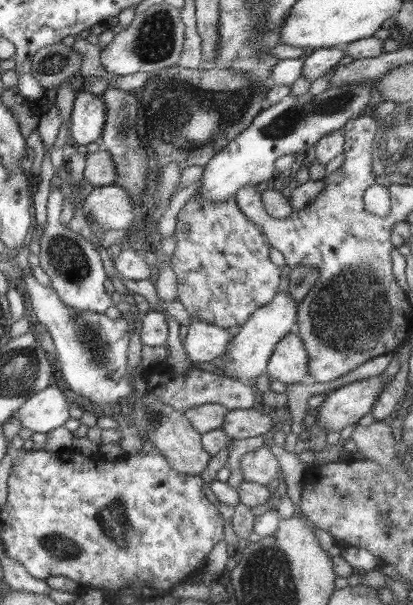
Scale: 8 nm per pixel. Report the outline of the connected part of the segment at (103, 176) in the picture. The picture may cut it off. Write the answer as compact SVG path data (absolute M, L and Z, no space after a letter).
M107 151L85 153L83 179L88 188L113 185L115 167Z

